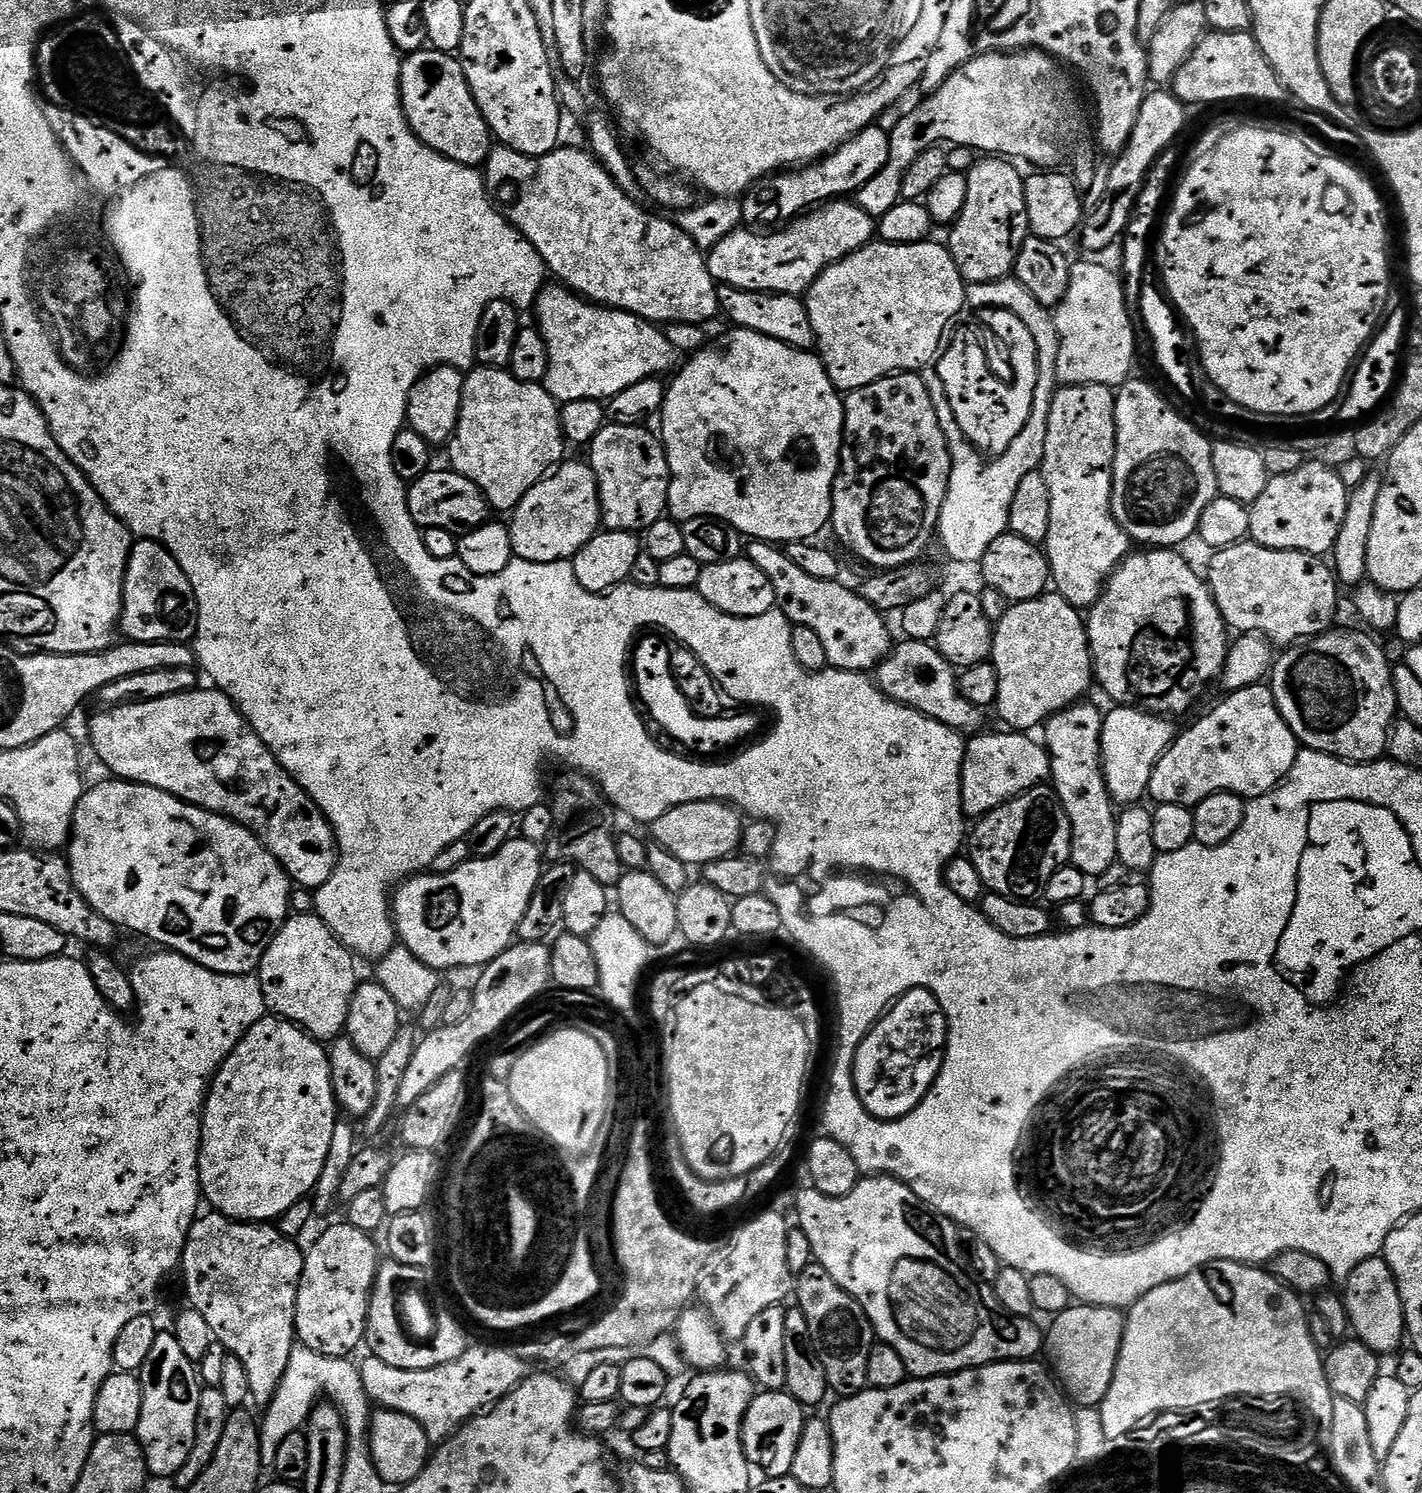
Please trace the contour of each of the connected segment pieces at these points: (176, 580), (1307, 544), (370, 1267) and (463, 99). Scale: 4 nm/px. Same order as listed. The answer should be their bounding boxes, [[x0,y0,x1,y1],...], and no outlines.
[[118,539,198,644],[1248,462,1350,557],[296,1222,382,1357],[400,50,494,169]]

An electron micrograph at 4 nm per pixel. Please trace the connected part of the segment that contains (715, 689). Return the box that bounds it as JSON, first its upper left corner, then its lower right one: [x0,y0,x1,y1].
[628,628,760,764]

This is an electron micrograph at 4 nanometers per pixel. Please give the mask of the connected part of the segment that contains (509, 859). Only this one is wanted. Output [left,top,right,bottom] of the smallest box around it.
[392,838,542,970]

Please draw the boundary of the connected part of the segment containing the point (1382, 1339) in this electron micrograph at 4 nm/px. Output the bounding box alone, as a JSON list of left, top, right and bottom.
[1343,1256,1406,1354]

